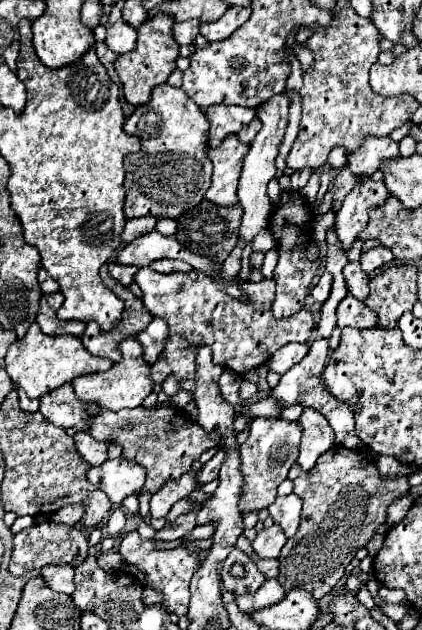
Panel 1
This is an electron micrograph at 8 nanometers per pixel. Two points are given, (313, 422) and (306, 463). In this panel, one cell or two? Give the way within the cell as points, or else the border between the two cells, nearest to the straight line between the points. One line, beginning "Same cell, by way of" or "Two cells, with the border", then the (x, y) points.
Same cell, by way of (307, 442)

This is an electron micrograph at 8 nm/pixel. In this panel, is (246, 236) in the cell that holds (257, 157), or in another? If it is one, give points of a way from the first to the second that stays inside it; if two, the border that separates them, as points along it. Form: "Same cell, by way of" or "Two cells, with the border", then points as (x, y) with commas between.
Same cell, by way of (260, 197)

